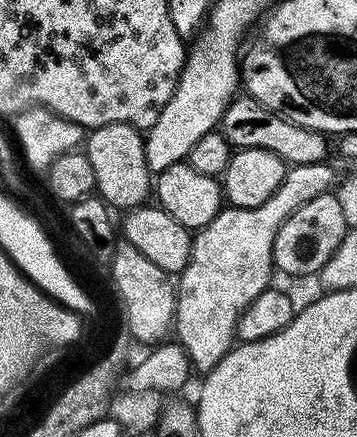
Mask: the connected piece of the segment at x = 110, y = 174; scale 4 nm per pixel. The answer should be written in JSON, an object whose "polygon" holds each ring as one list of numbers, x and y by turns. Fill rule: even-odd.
{"polygon":[[125,123,102,125,91,128,86,135,86,154,90,165,94,169,96,178,96,191,99,198,108,204,109,208,124,207,131,209,141,206,144,199,153,194,154,173,148,168,145,136,141,128,131,127]]}

